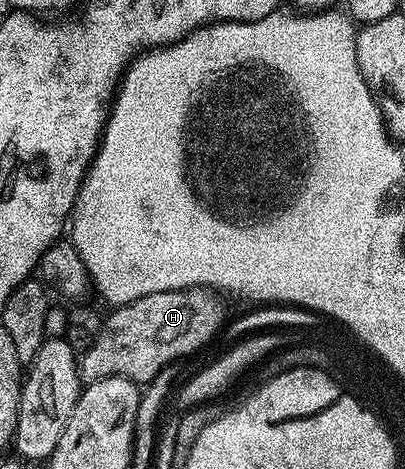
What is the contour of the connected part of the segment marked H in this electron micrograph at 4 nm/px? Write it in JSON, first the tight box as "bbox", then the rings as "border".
{"bbox":[79,288,225,384],"border":[[[208,288],[151,292],[139,300],[118,306],[96,331],[94,343],[79,358],[82,383],[119,376],[138,384],[152,382],[154,376],[172,362],[201,350],[217,334],[225,318],[225,306]]]}

